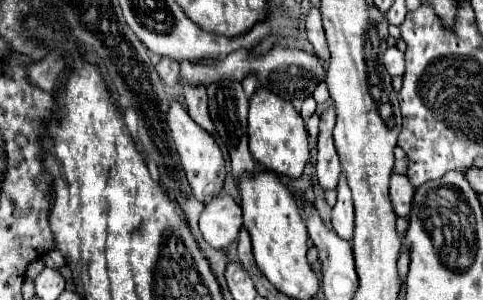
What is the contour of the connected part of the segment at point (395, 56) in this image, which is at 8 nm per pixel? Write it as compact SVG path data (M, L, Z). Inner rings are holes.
M389 47L385 51L385 69L389 71L389 75L403 75L405 71L405 57L397 47Z

